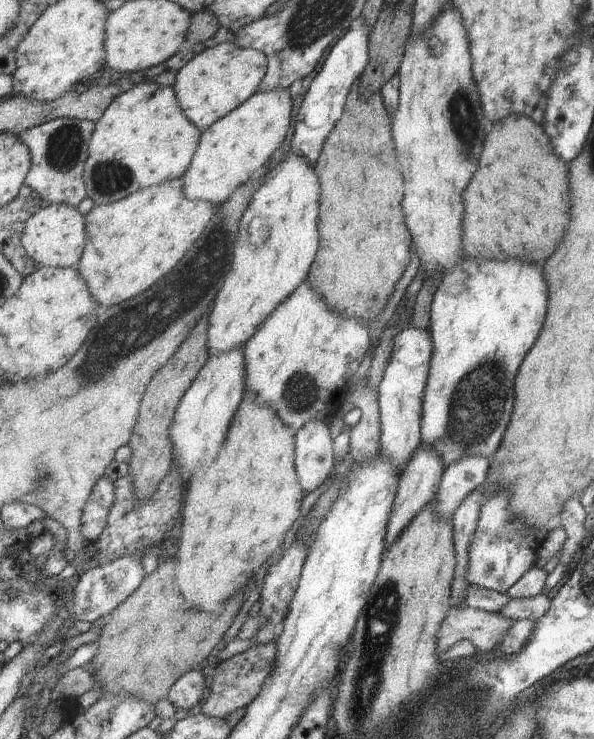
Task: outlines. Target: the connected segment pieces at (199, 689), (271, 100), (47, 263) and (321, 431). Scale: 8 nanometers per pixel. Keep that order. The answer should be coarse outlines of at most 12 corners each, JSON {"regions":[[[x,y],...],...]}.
{"regions":[[[192,670],[175,681],[167,699],[181,710],[198,706],[209,675]],[[287,88],[205,128],[183,196],[221,206],[287,138]],[[67,204],[42,208],[22,242],[40,266],[79,268],[87,220]],[[311,420],[296,436],[305,492],[335,467],[328,422]]]}

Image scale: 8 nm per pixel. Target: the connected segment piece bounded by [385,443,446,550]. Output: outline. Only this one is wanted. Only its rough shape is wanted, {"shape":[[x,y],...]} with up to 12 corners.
{"shape":[[421,443],[400,475],[387,550],[435,500],[446,468]]}

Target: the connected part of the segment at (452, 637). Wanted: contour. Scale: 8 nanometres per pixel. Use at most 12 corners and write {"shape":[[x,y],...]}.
{"shape":[[451,606],[437,634],[439,651],[465,639],[496,651],[517,621]]}

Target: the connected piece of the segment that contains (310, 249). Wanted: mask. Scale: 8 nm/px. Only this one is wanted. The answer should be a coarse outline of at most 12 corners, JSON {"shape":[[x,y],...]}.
{"shape":[[292,150],[255,191],[211,306],[246,347],[319,252],[321,182]]}

